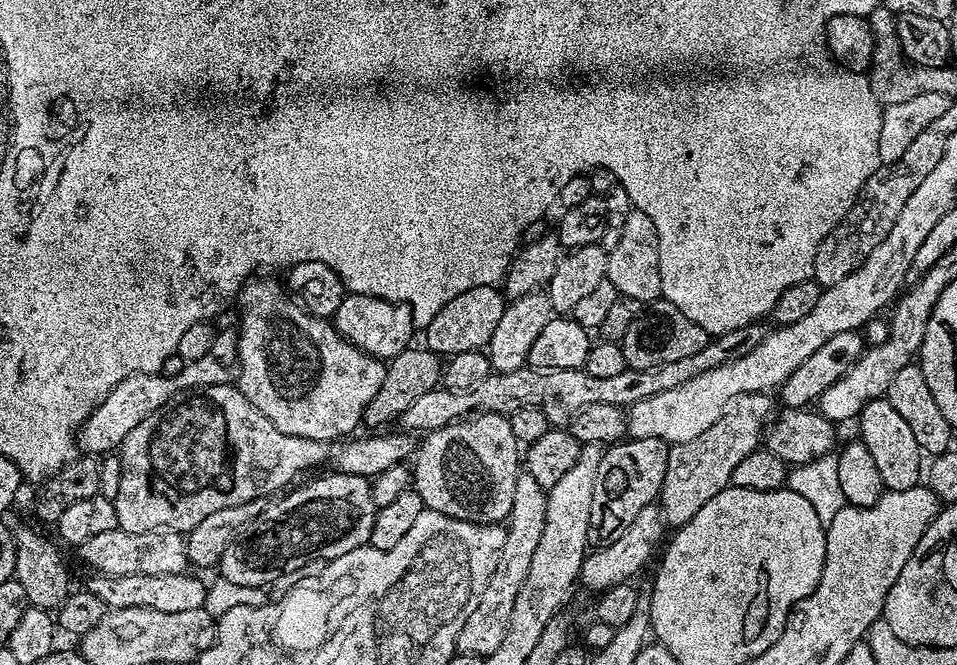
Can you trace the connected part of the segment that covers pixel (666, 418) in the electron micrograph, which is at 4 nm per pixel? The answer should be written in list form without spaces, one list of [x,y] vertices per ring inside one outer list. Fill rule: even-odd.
[[[834,284],[834,286],[822,290],[818,303],[807,316],[798,322],[794,322],[794,324],[787,327],[780,326],[775,330],[777,332],[762,337],[760,344],[754,345],[749,352],[744,352],[741,356],[726,361],[725,364],[716,364],[713,368],[708,368],[705,372],[690,377],[685,384],[676,384],[673,388],[664,388],[661,392],[654,393],[653,396],[644,396],[641,400],[634,401],[632,409],[629,407],[626,412],[628,417],[627,435],[634,440],[638,438],[662,438],[669,446],[690,442],[690,438],[698,438],[698,434],[702,434],[702,430],[710,430],[710,426],[714,426],[714,422],[718,422],[718,418],[722,418],[722,414],[734,398],[751,392],[768,392],[777,389],[789,377],[791,369],[797,368],[806,358],[810,358],[823,343],[828,342],[836,334],[857,331],[858,328],[854,324],[838,324],[838,285]]]

